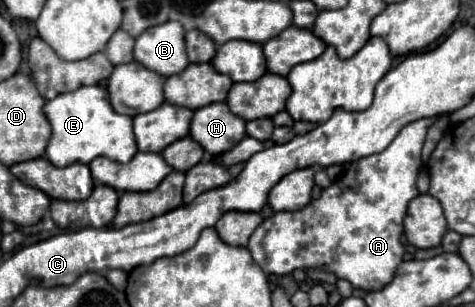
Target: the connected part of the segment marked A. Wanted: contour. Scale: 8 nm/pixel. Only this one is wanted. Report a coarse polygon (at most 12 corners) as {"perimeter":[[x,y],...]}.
{"perimeter":[[437,117],[401,129],[247,249],[265,273],[321,267],[385,287]]}

